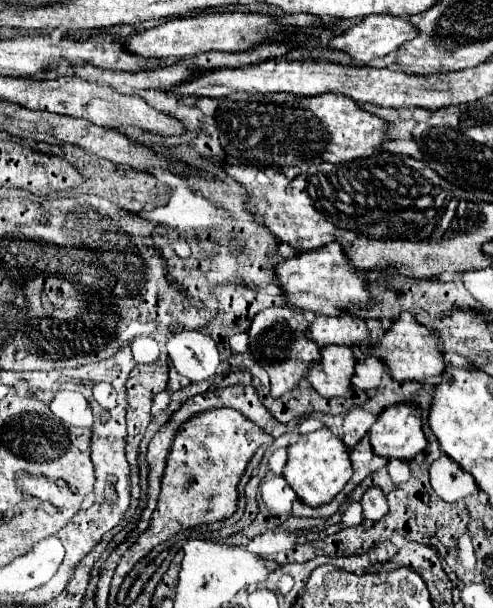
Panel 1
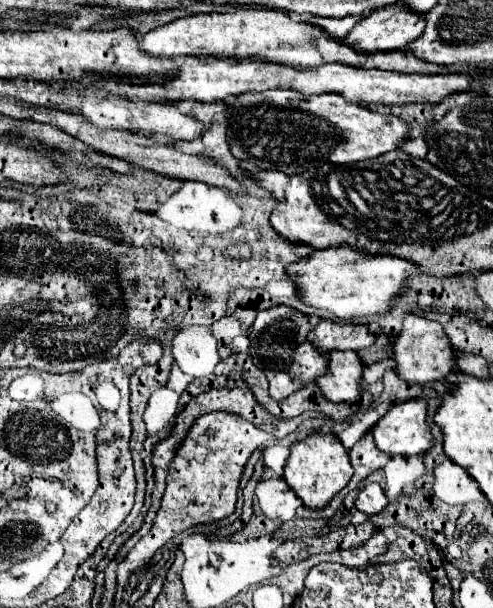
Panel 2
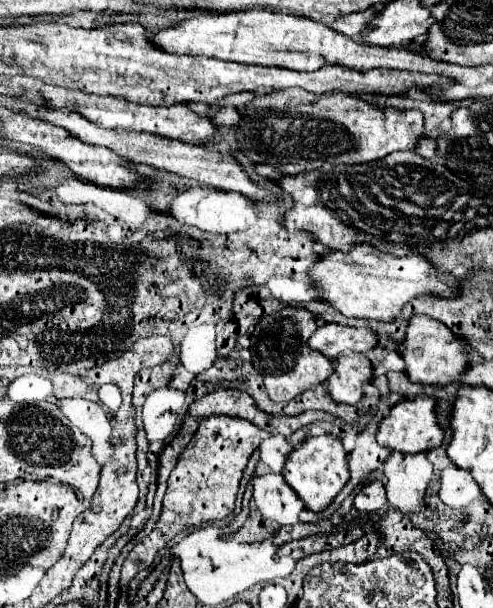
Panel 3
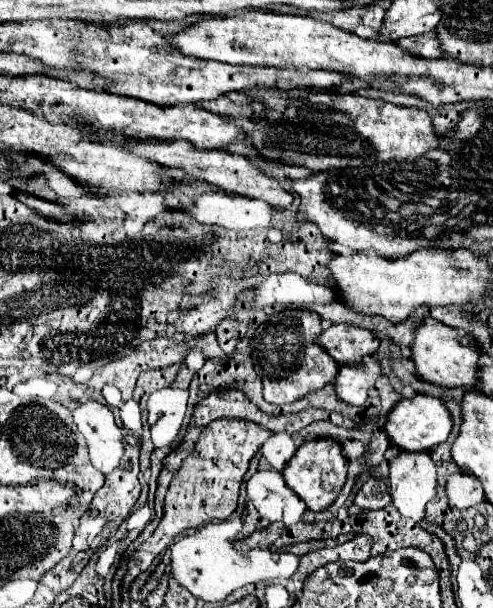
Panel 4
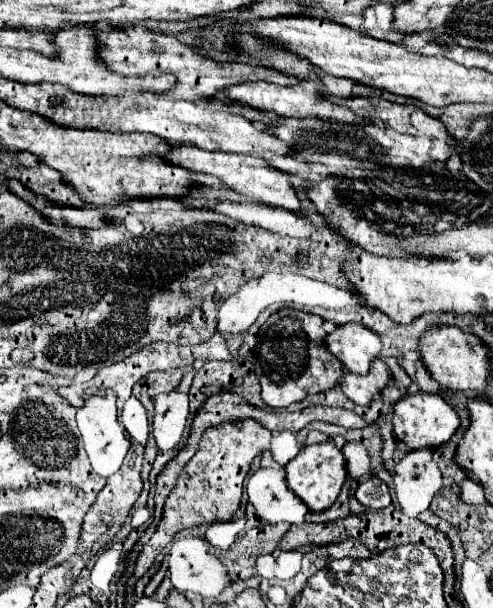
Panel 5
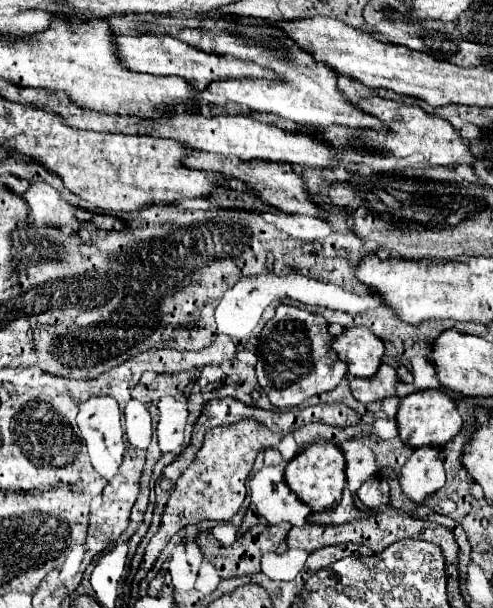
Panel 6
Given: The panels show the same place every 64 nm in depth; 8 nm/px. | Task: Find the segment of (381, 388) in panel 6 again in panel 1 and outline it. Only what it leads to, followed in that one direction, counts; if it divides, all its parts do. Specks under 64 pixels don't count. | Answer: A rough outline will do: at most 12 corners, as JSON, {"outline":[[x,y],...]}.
{"outline":[[348,346],[320,348],[306,380],[322,396],[344,396],[356,360]]}

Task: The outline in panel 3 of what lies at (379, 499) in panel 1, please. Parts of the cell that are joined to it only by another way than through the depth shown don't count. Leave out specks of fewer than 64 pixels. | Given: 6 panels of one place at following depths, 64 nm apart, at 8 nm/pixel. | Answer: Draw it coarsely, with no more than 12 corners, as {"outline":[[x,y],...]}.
{"outline":[[368,484],[354,498],[354,508],[368,514],[388,504],[384,486]]}

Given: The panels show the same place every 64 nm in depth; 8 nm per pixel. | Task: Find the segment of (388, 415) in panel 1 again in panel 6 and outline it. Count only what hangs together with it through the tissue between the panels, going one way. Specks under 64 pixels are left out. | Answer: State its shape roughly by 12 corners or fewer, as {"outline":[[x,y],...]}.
{"outline":[[442,390],[400,398],[400,440],[444,446],[462,428]]}

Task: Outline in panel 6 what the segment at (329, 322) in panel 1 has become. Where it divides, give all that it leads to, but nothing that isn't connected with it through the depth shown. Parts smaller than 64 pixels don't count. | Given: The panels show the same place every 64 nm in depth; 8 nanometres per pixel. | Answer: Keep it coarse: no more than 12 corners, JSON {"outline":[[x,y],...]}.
{"outline":[[346,326],[332,340],[348,376],[378,372],[384,342],[366,326]]}

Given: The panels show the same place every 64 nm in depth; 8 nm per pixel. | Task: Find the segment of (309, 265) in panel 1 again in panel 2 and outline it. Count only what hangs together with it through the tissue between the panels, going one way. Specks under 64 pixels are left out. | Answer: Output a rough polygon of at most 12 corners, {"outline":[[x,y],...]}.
{"outline":[[342,244],[284,270],[304,306],[390,312],[418,266]]}

